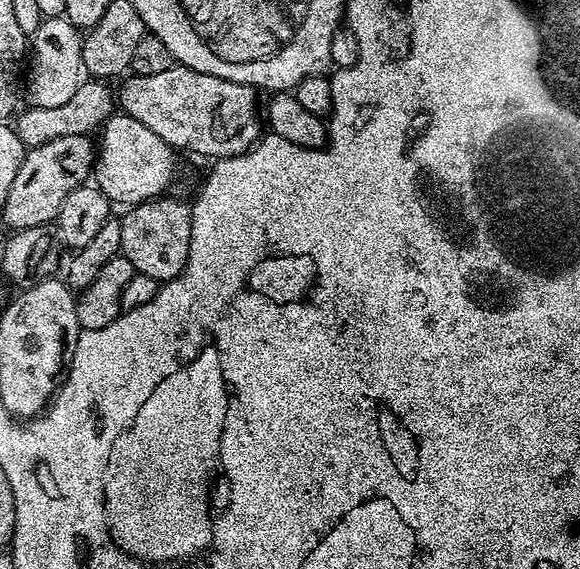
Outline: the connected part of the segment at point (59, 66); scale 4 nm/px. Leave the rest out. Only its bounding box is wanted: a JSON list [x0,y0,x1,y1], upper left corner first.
[25,17,83,109]

